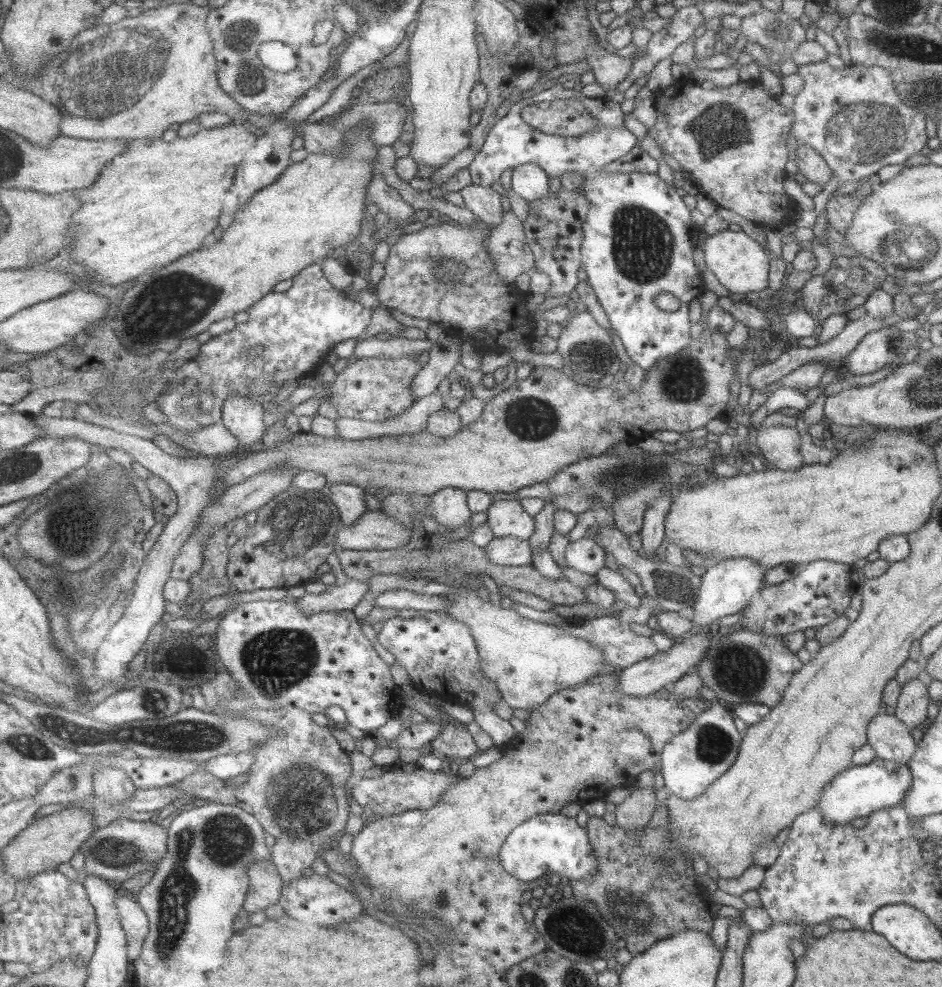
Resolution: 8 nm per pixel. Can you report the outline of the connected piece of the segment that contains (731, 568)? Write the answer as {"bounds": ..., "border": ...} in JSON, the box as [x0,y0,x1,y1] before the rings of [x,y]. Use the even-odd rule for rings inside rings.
{"bounds":[693,558,766,629],"border":[[[726,558],[717,563],[707,565],[707,571],[702,575],[700,593],[693,603],[693,624],[704,629],[715,629],[714,623],[724,616],[740,612],[748,606],[760,586],[765,584],[766,568],[749,558]]]}

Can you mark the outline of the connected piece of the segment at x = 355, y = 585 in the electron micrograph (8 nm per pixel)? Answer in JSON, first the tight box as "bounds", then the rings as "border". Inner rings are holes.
{"bounds":[298,555,370,612],"border":[[[336,555],[334,564],[334,572],[338,575],[338,583],[330,585],[323,593],[305,594],[298,604],[302,610],[306,612],[330,612],[334,610],[352,611],[360,600],[368,594],[370,584],[346,574],[340,555]],[[338,562],[338,566],[336,566]]]}

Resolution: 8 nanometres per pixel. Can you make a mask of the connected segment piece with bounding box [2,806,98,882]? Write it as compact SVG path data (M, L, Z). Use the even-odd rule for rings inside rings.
M69 807L47 817L36 820L7 847L3 852L9 874L19 882L36 878L42 872L58 870L62 864L70 863L74 855L85 847L86 842L96 832L96 814L94 811Z

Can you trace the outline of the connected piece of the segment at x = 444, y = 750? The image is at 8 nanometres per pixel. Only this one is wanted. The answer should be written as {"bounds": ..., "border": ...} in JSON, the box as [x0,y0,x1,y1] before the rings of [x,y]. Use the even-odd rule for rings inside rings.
{"bounds":[431,723,482,760],"border":[[[453,723],[448,724],[442,730],[442,734],[431,743],[433,752],[437,752],[449,760],[456,757],[472,760],[482,753],[482,748],[470,729]]]}

